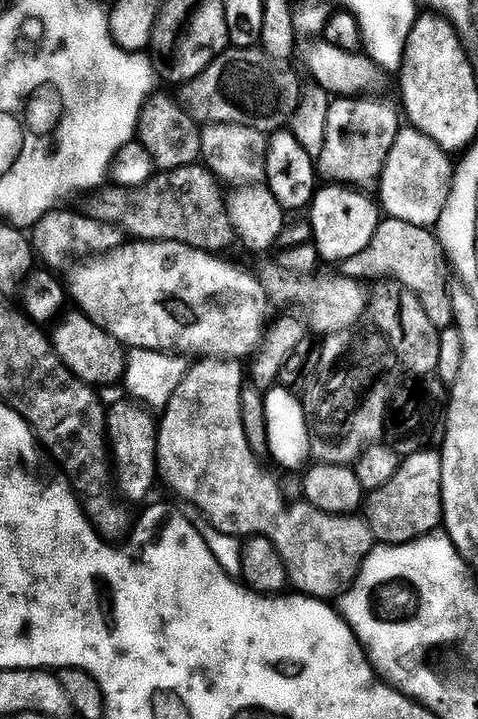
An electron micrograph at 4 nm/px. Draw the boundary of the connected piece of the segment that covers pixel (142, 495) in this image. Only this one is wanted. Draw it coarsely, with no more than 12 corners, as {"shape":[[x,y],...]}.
{"shape":[[126,400],[107,409],[114,480],[127,500],[158,478],[155,417]]}

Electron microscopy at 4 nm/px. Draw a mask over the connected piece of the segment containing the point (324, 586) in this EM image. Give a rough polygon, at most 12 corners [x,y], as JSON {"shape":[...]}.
{"shape":[[300,502],[302,552],[288,584],[330,598],[373,547],[363,519]]}

